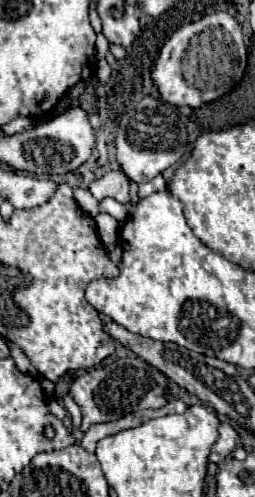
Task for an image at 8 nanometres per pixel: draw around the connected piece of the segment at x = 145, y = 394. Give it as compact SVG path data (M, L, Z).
M118 357L114 361L104 363L104 367L94 369L78 377L70 395L82 409L82 431L86 431L94 423L118 421L128 413L136 413L140 409L160 409L168 403L168 379L158 373L158 369L146 365L146 361L138 357Z

